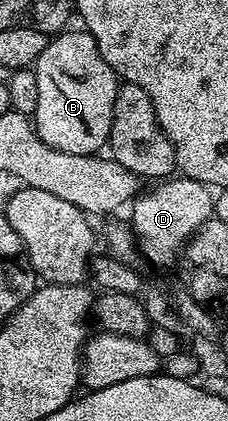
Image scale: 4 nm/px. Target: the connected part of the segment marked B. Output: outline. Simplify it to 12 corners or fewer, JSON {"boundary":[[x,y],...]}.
{"boundary":[[96,38],[47,39],[33,70],[38,137],[64,154],[110,143],[120,77]]}

